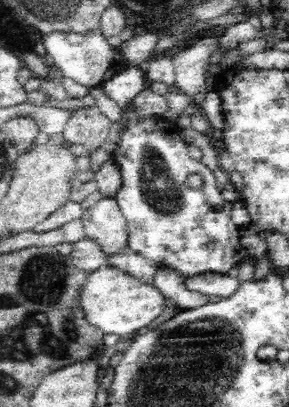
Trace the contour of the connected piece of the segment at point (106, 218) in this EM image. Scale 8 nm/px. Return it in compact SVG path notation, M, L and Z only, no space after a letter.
M101 197L81 219L87 237L100 244L107 255L128 247L125 218L115 198Z

